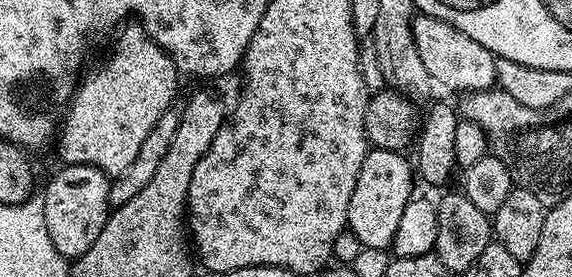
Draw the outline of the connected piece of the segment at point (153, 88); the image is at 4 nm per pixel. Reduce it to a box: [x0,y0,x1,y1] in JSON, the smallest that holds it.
[57,23,181,179]

